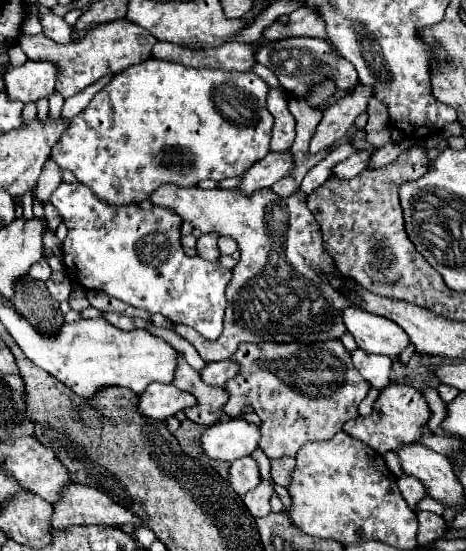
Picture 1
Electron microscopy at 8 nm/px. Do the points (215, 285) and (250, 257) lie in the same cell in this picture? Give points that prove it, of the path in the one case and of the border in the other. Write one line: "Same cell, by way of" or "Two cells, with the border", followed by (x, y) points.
Two cells, with the border (174, 325), (185, 325), (194, 328), (204, 339), (210, 341), (217, 340), (224, 328), (224, 313), (227, 307), (226, 289), (233, 277), (232, 270)

